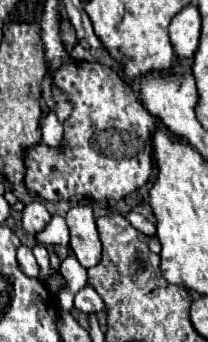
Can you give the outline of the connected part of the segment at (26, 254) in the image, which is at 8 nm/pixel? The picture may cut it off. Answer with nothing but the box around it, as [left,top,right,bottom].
[17,246,39,278]

